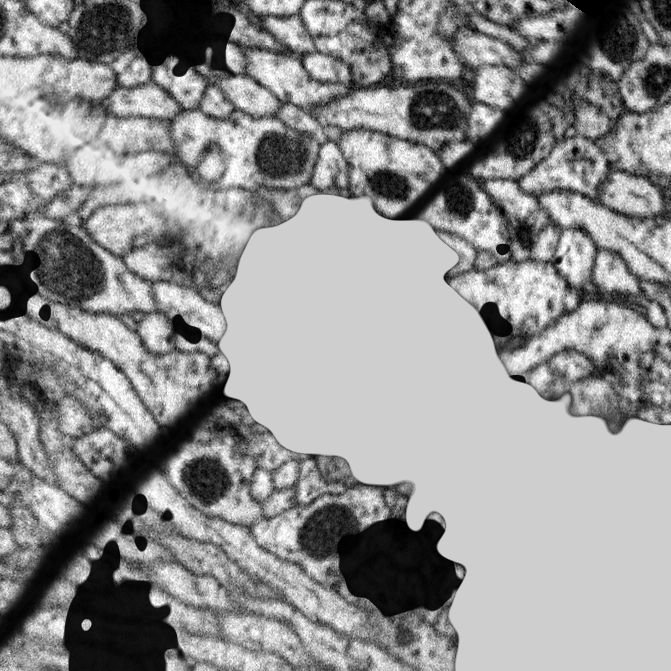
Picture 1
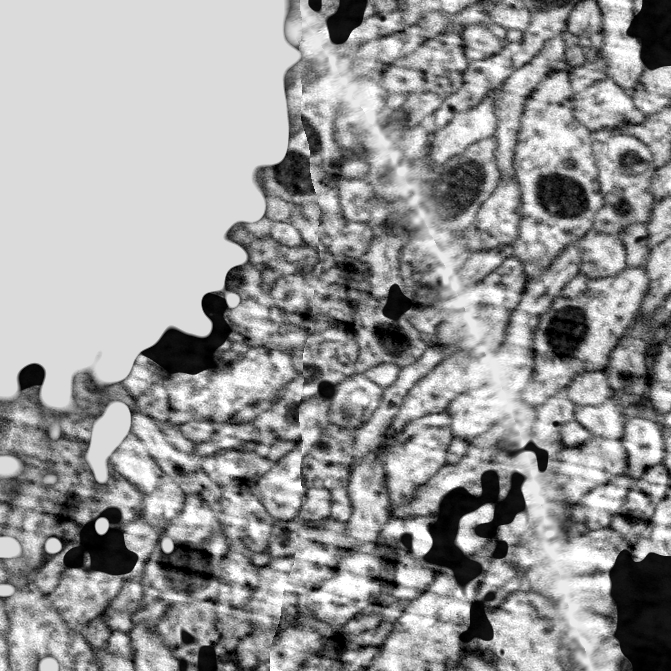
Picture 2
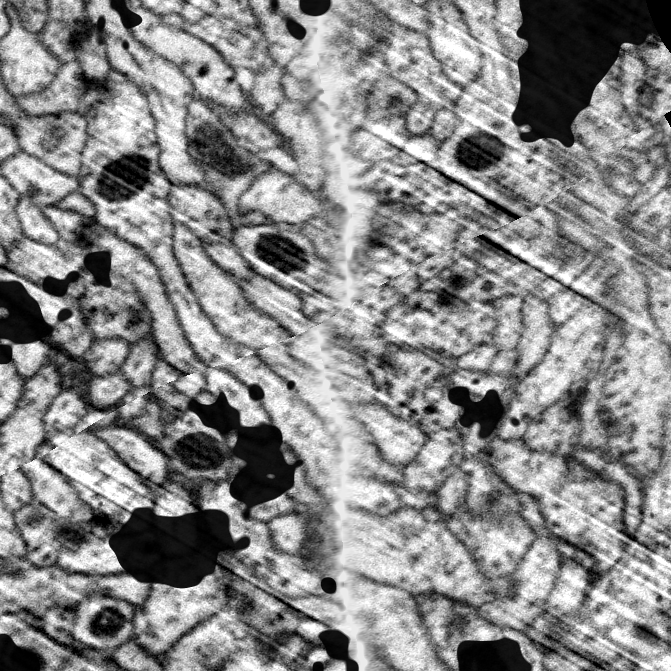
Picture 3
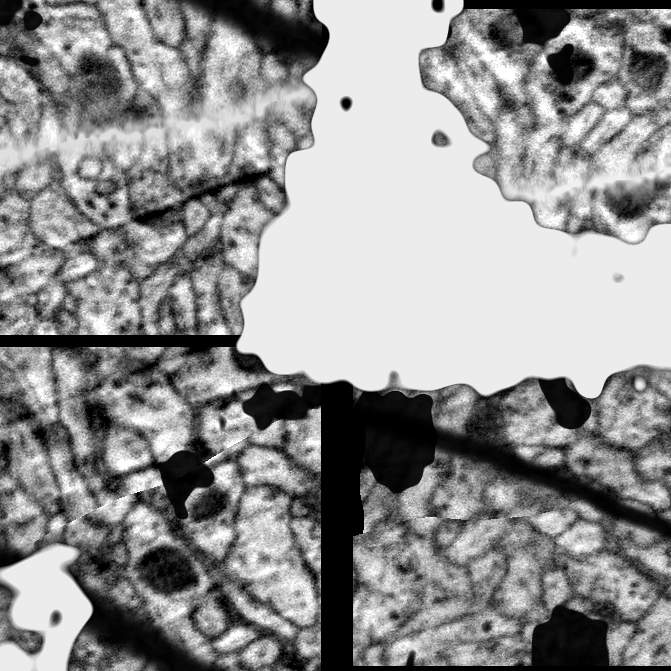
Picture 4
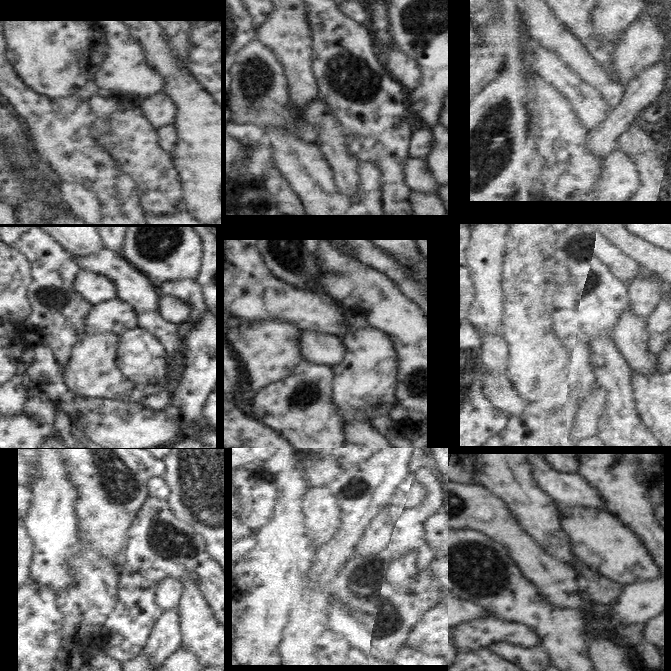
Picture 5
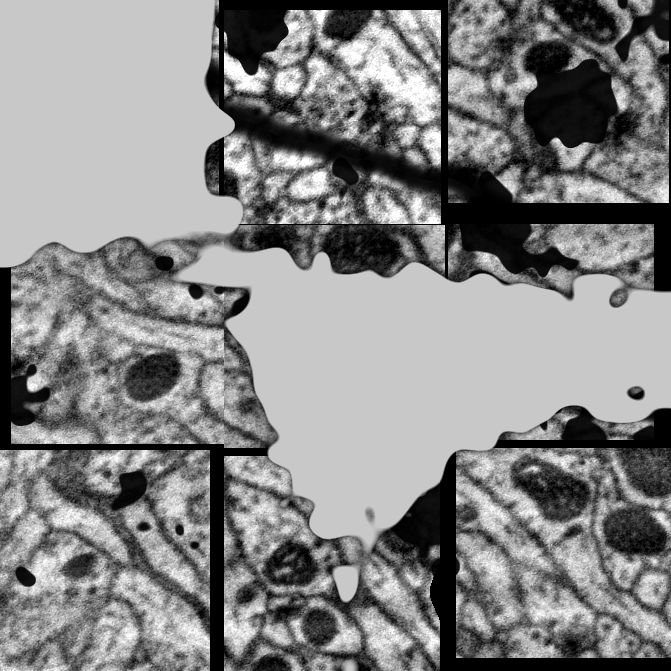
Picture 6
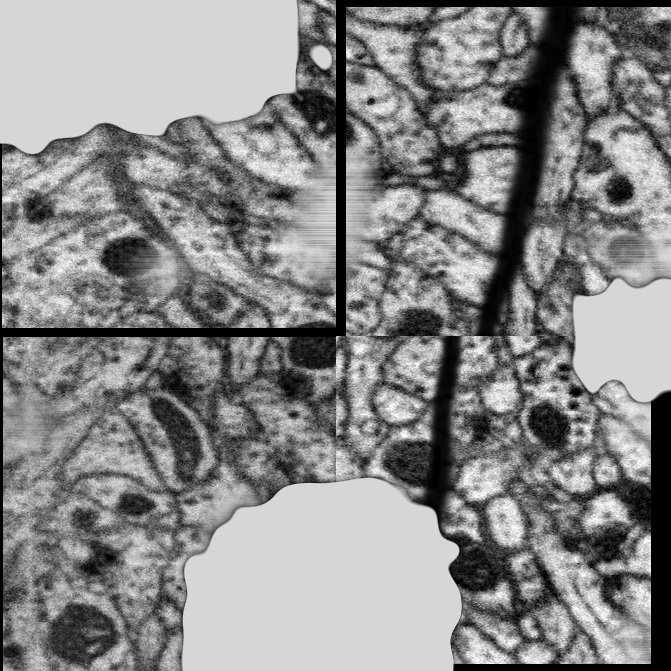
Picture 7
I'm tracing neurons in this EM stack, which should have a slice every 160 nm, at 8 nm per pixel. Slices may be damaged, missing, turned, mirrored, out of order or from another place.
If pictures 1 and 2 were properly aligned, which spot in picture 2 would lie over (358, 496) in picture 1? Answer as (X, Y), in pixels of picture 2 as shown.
(257, 316)

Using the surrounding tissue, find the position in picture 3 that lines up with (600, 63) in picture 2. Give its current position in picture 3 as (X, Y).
(74, 48)

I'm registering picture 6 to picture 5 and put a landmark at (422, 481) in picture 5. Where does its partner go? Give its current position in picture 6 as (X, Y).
(121, 559)

